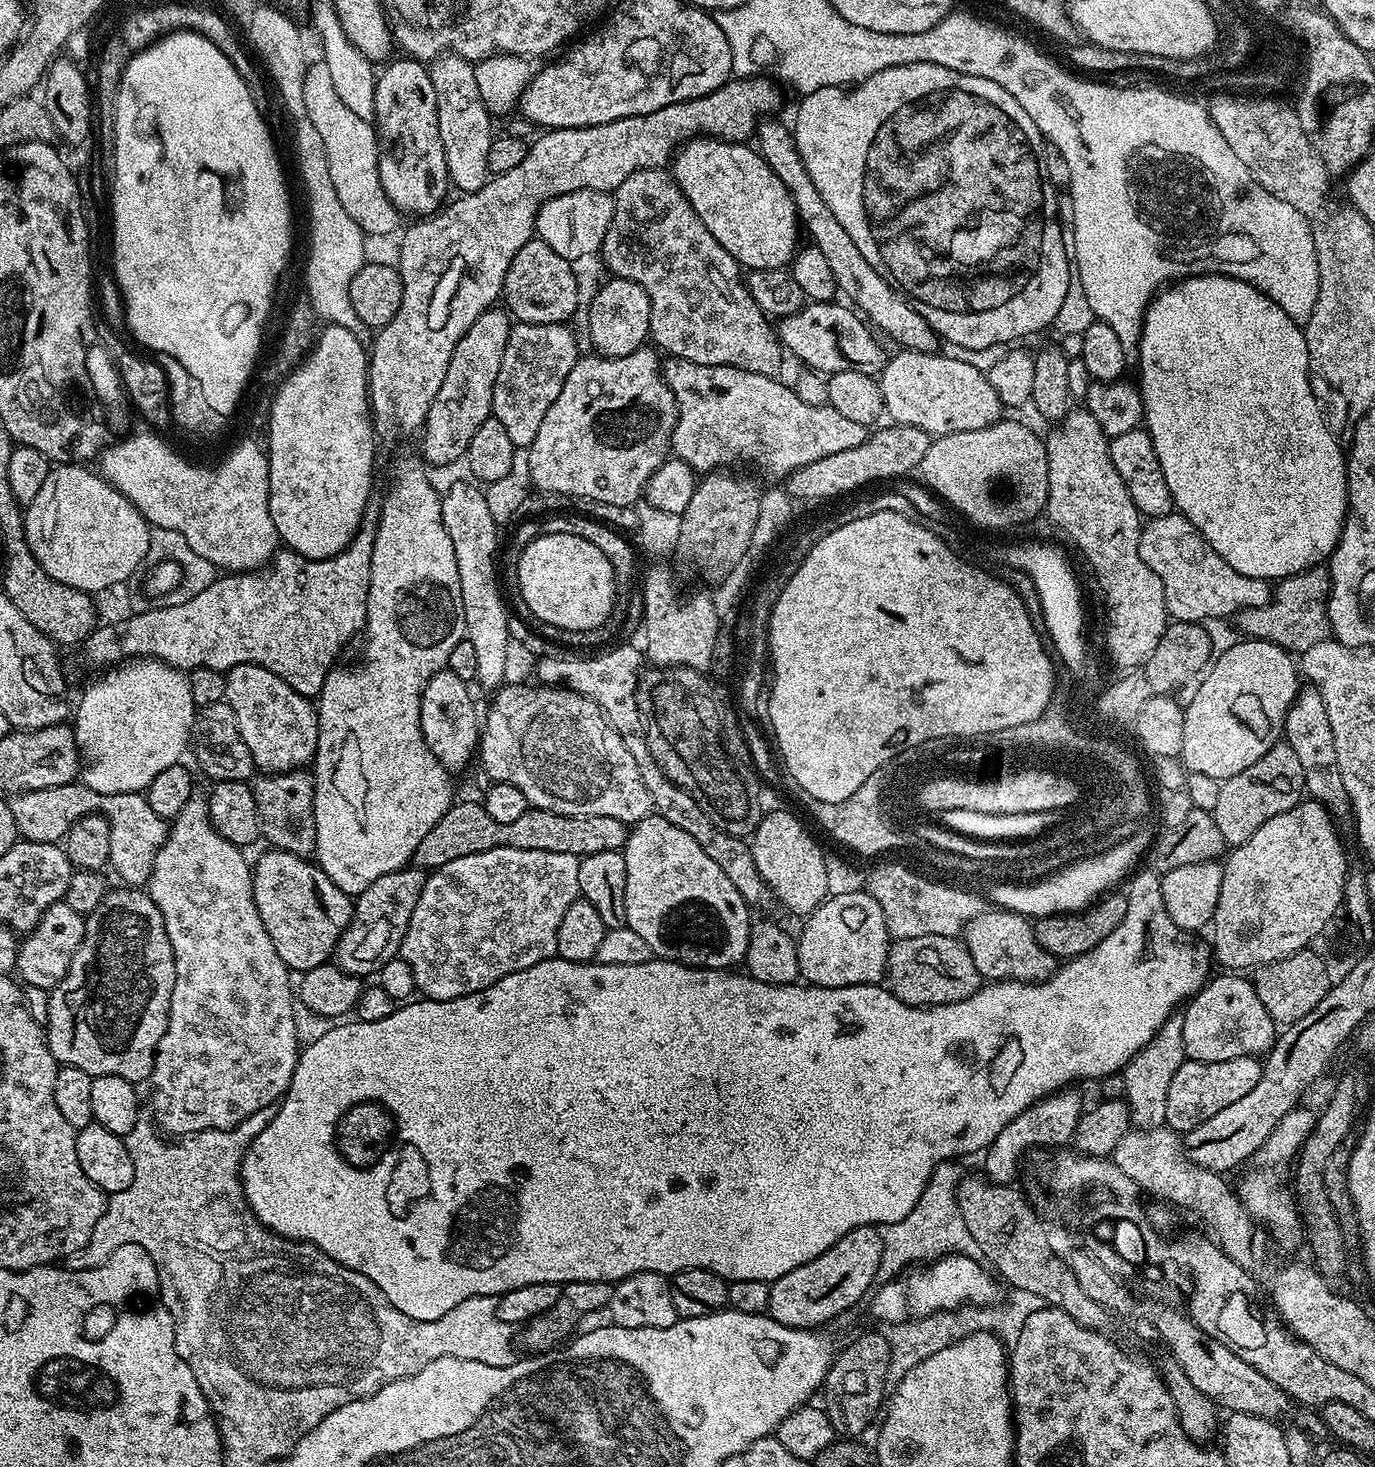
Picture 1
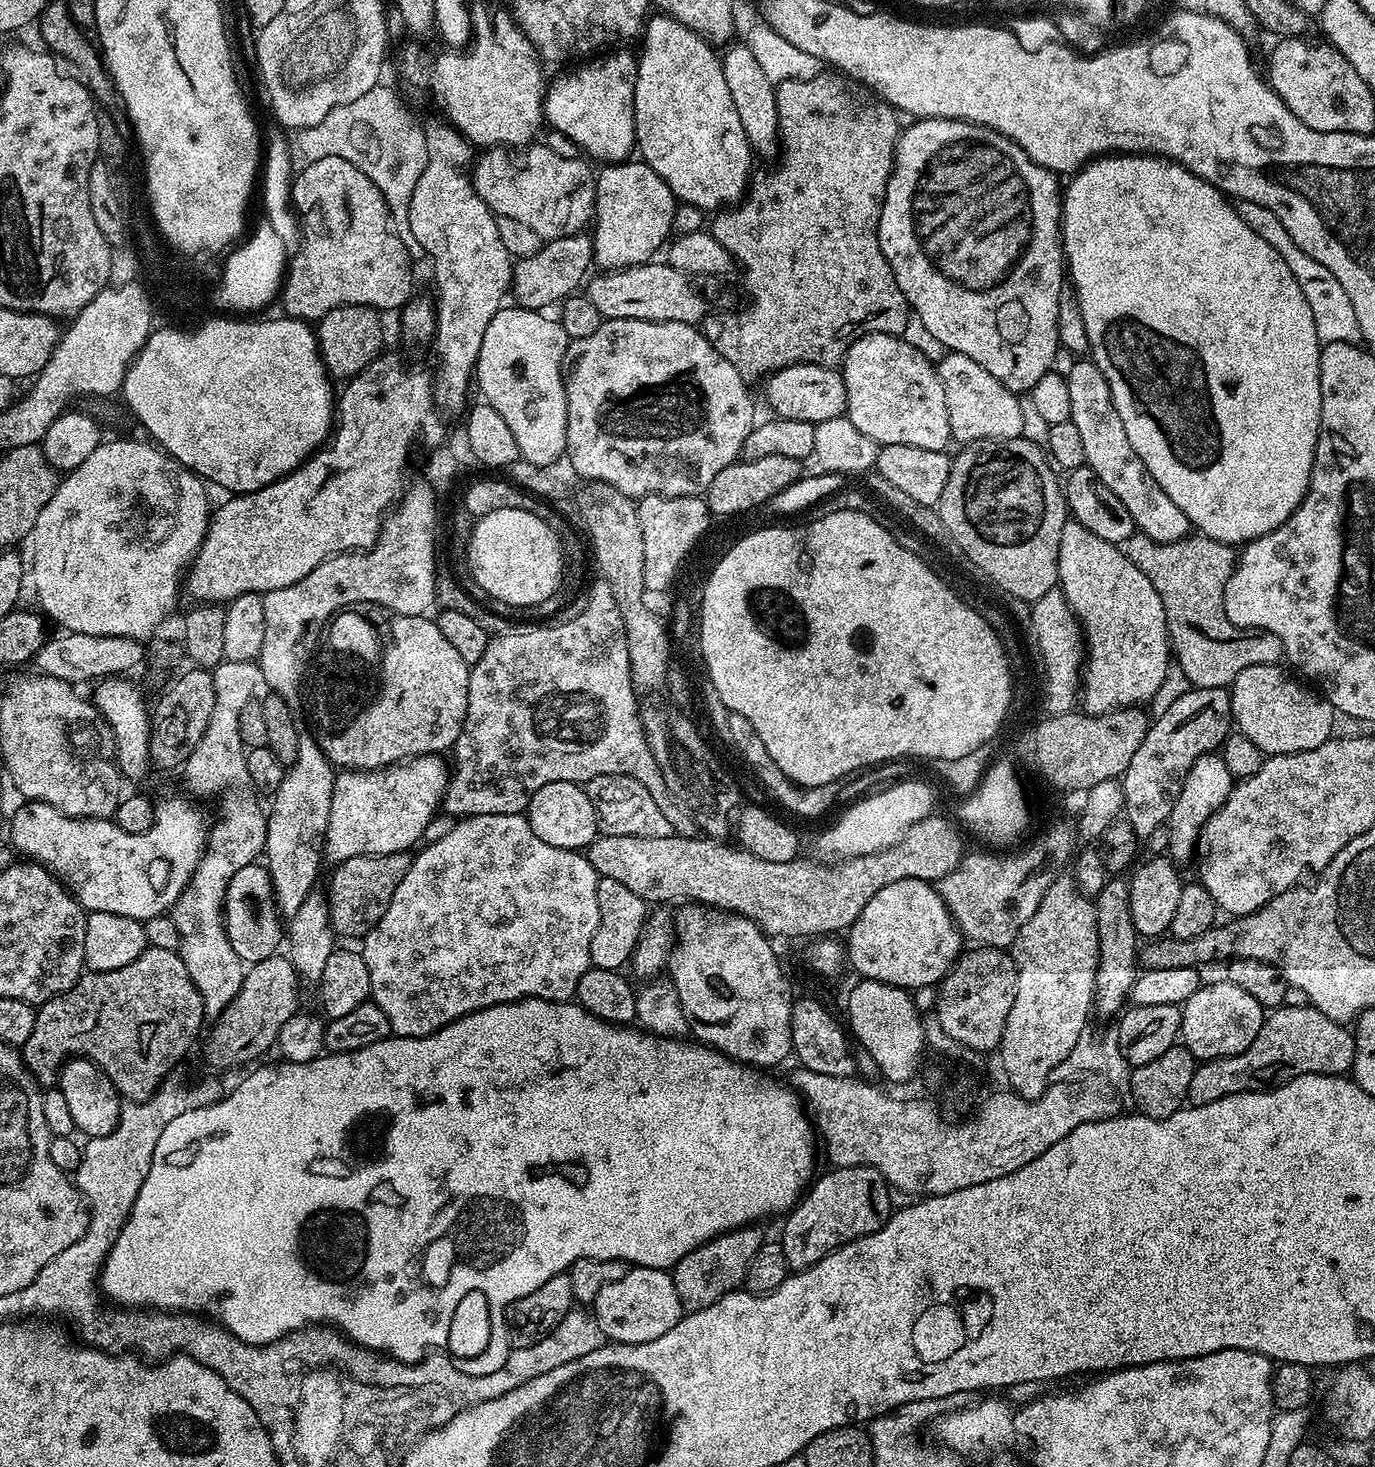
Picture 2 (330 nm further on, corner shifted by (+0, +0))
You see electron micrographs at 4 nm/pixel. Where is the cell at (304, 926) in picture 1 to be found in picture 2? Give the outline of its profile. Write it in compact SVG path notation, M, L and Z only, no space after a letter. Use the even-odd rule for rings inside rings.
M263 863L242 866L242 870L230 878L224 895L224 929L230 938L230 946L234 946L234 954L238 954L245 965L251 966L277 955L280 940L282 944L282 920L272 896L272 879Z

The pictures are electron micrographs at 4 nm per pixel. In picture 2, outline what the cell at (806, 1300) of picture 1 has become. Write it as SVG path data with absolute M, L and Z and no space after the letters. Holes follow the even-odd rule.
M850 1166L833 1167L828 1171L832 1172L817 1175L811 1181L796 1207L787 1213L782 1243L789 1269L803 1270L814 1266L814 1262L826 1258L834 1250L866 1234L874 1234L894 1211L893 1193L878 1170L870 1166Z

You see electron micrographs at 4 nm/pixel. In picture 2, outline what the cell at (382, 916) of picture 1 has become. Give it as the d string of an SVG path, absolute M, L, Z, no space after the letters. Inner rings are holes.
M277 954L251 965L245 971L238 994L215 1017L213 1024L216 1025L207 1029L205 1058L216 1068L232 1068L235 1064L251 1065L259 1061L259 1056L276 1044L280 1027L298 1011L300 988L296 985L296 980L298 981L298 973L287 955Z

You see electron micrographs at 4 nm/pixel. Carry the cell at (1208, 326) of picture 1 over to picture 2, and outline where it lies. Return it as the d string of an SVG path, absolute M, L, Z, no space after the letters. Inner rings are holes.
M1151 154L1098 156L1089 160L1069 180L1072 181L1066 184L1062 192L1062 214L1060 215L1060 234L1064 242L1066 272L1070 277L1072 287L1076 290L1078 306L1082 310L1082 322L1086 322L1086 338L1090 349L1090 359L1098 366L1098 370L1102 370L1102 374L1110 386L1114 410L1118 410L1118 418L1122 418L1122 426L1126 430L1126 438L1130 438L1130 446L1134 446L1134 454L1138 454L1138 458L1142 458L1142 462L1148 473L1154 478L1154 482L1158 482L1158 486L1162 486L1162 490L1166 490L1170 502L1174 502L1174 506L1178 506L1178 510L1182 510L1182 514L1186 514L1189 525L1199 535L1208 536L1211 540L1217 540L1223 544L1243 546L1250 540L1257 540L1259 536L1270 534L1278 526L1282 526L1282 522L1286 522L1290 518L1290 514L1294 514L1294 510L1306 494L1312 473L1318 434L1320 433L1320 411L1322 410L1320 350L1322 345L1318 338L1318 330L1314 326L1314 313L1310 311L1310 302L1306 302L1306 294L1302 294L1302 286L1298 286L1298 278L1294 278L1294 274L1290 274L1290 266L1286 266L1282 254L1278 254L1278 250L1274 250L1274 246L1270 246L1270 242L1258 238L1258 234L1254 234L1254 230L1250 230L1250 226L1246 226L1246 222L1242 222L1239 211L1229 203L1223 192L1219 192L1217 188L1210 186L1210 182L1198 178L1174 160L1166 160L1162 156Z

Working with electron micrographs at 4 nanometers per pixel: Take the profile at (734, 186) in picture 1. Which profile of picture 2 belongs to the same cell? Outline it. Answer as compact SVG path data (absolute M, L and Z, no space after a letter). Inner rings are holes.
M654 16L642 29L644 45L638 51L636 62L632 111L632 120L636 124L636 148L641 152L639 155L643 163L649 164L660 175L662 182L670 186L679 203L712 214L721 206L735 205L745 195L753 171L754 153L748 144L746 130L742 130L738 110L734 110L717 49L672 16Z

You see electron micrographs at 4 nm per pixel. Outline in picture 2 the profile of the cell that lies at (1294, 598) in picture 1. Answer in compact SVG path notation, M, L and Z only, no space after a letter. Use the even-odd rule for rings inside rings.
M1139 530L1132 533L1129 540L1122 545L1126 558L1154 582L1154 590L1158 590L1158 598L1162 598L1162 606L1166 610L1170 652L1174 664L1193 688L1228 688L1246 666L1266 666L1280 664L1285 659L1284 647L1278 634L1270 634L1264 628L1239 628L1226 618L1224 613L1224 591L1230 574L1236 569L1238 552L1233 545L1211 540L1208 536L1189 534L1182 540L1169 544L1154 542Z

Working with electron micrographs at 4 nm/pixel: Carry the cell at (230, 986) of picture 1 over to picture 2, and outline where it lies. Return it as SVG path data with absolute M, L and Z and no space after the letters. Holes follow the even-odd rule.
M223 660L217 668L211 669L211 674L214 711L210 713L202 742L198 742L194 754L190 754L184 763L182 775L185 786L189 788L187 791L193 797L216 796L224 792L220 796L220 817L216 825L213 823L209 827L204 856L198 862L190 882L172 905L170 915L180 935L178 951L186 966L186 974L190 974L202 998L205 1013L215 1018L238 994L246 971L244 961L234 954L234 946L230 946L230 938L224 929L224 895L230 878L234 878L242 866L253 863L263 853L268 821L265 809L260 809L256 801L258 796L246 770L246 749L238 730L242 709L257 695L256 683L261 683L260 664L256 660Z

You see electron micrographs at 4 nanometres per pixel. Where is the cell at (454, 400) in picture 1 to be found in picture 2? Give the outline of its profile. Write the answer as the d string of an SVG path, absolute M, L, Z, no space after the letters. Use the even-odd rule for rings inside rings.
M575 232L573 236L563 236L541 243L538 254L530 254L530 258L515 261L511 295L516 295L515 303L521 308L548 310L551 304L559 305L567 296L573 295L579 289L576 287L580 283L585 283L589 275L588 267L591 269L593 264L592 237L584 232Z

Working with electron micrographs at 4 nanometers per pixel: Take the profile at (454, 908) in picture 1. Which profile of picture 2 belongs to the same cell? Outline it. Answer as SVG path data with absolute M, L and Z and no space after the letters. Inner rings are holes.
M482 814L453 824L456 825L445 836L438 837L433 844L426 845L420 853L412 856L410 870L406 870L402 882L398 882L398 890L394 890L394 898L390 898L386 914L382 914L382 918L362 940L366 970L370 970L371 1003L377 1004L382 1014L386 1014L393 1033L398 1036L429 1036L466 1014L495 1004L530 998L571 1001L576 994L578 978L586 974L592 963L590 938L594 938L594 930L598 930L600 877L596 875L594 866L590 866L587 855L580 850L571 852L558 846L546 846L546 842L530 830L527 815L524 814Z

